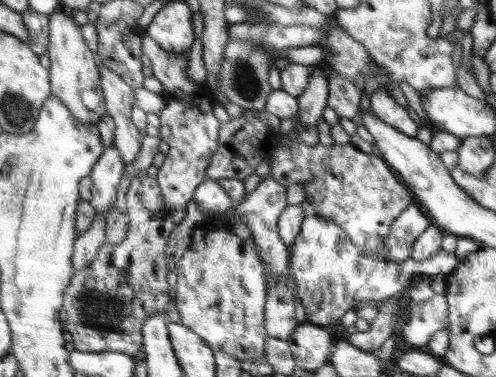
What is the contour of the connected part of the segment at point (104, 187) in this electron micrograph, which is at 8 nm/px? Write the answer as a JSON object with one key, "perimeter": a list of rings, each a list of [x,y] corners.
{"perimeter":[[[109,145],[103,150],[97,163],[88,175],[92,179],[92,198],[90,204],[97,214],[107,213],[116,199],[117,187],[124,175],[124,161],[118,149]]]}

